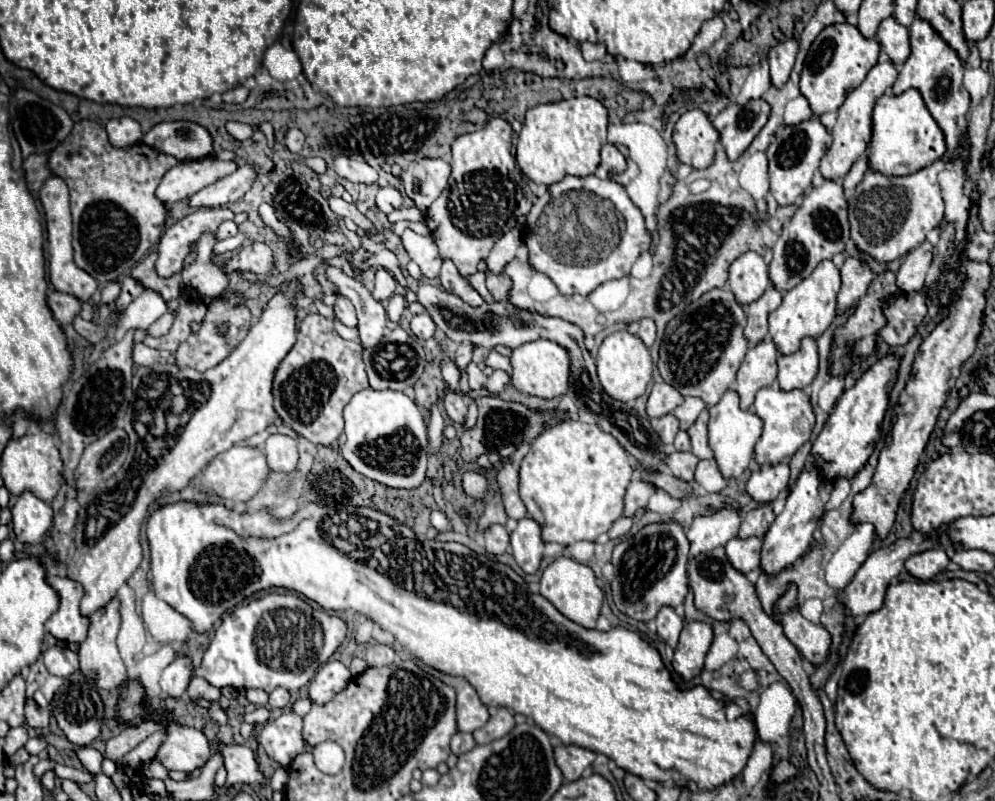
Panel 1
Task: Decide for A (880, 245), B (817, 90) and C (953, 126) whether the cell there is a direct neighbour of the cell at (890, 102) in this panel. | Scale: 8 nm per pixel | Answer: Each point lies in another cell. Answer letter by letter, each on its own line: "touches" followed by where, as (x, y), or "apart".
A: touches (903, 175)
B: apart
C: touches (928, 110)

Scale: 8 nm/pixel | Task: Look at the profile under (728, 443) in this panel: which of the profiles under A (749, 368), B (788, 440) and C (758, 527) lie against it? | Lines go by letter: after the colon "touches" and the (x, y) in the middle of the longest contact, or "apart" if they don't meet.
A: touches (738, 401)
B: touches (761, 430)
C: apart

